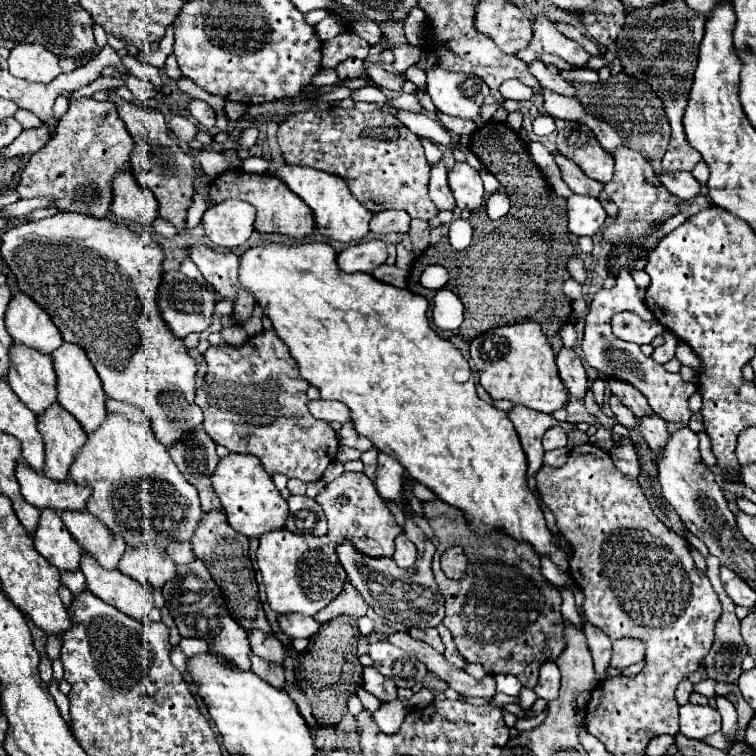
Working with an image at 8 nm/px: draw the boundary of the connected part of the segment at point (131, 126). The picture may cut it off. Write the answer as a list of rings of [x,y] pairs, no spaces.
[[[108,88],[108,98],[110,98],[110,102],[116,104],[116,110],[118,110],[120,118],[124,120],[126,128],[130,130],[130,136],[136,144],[130,158],[132,158],[132,168],[134,168],[138,182],[156,196],[158,214],[164,220],[172,222],[178,230],[182,230],[186,224],[186,212],[188,212],[188,208],[192,204],[192,196],[194,196],[194,186],[192,186],[194,162],[192,162],[192,158],[168,134],[164,116],[158,108],[132,104],[132,102],[120,98],[114,88]]]

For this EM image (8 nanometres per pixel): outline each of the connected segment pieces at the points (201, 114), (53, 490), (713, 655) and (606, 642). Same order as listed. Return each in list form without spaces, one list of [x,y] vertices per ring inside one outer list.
[[[192,98],[188,102],[188,112],[190,112],[190,116],[196,118],[196,122],[200,122],[202,128],[208,128],[210,130],[216,124],[216,114],[214,114],[214,110],[204,100]]]
[[[24,462],[16,466],[16,478],[22,486],[22,496],[28,504],[44,510],[52,508],[58,512],[82,512],[90,498],[90,488],[78,486],[74,482],[54,482],[42,472],[34,472]]]
[[[710,554],[710,556],[706,558],[706,564],[708,564],[706,576],[710,578],[712,588],[714,588],[714,592],[718,594],[720,604],[722,604],[722,616],[720,616],[720,620],[718,620],[718,624],[716,624],[716,638],[714,638],[714,644],[712,644],[712,648],[710,648],[710,652],[708,652],[706,660],[704,660],[704,668],[706,668],[706,672],[708,672],[708,678],[712,678],[712,680],[716,680],[716,682],[736,682],[738,676],[740,676],[740,672],[742,672],[740,664],[742,664],[744,656],[748,654],[748,652],[746,652],[746,644],[744,644],[742,634],[740,634],[740,620],[738,620],[736,614],[734,614],[734,608],[736,608],[734,602],[730,602],[730,598],[724,594],[724,588],[722,588],[720,576],[718,576],[718,568],[720,568],[718,558],[714,558],[714,556]]]
[[[584,622],[584,634],[588,638],[588,646],[594,658],[594,670],[596,674],[604,676],[604,670],[608,668],[610,654],[612,654],[612,642],[606,634],[602,634],[602,630],[598,630],[590,622]]]

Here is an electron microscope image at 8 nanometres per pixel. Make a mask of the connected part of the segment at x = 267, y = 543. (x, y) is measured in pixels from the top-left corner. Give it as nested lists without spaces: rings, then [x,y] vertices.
[[[288,530],[262,534],[256,560],[262,572],[262,580],[266,582],[268,604],[278,614],[300,612],[314,616],[342,592],[346,582],[346,572],[336,556],[334,544],[326,536],[296,536]]]

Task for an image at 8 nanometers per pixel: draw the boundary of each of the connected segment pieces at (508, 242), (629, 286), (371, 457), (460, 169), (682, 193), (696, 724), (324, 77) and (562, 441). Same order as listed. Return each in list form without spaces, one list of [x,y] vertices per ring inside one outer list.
[[[490,120],[484,128],[474,132],[470,150],[502,182],[504,192],[510,192],[508,198],[512,208],[498,220],[490,220],[484,210],[474,212],[472,244],[464,250],[454,250],[446,238],[428,246],[408,272],[408,290],[432,300],[432,292],[420,288],[420,274],[426,266],[440,264],[450,276],[446,288],[462,300],[466,322],[472,330],[486,332],[498,326],[532,320],[538,322],[546,338],[552,340],[570,320],[572,312],[572,302],[562,292],[564,282],[570,278],[566,264],[570,256],[576,256],[576,246],[570,242],[566,228],[566,200],[550,194],[524,142],[508,124]]]
[[[620,270],[618,282],[612,290],[598,290],[594,294],[594,300],[590,304],[590,310],[586,314],[586,330],[584,330],[584,340],[582,340],[582,352],[584,360],[600,370],[606,378],[618,378],[634,384],[646,398],[650,408],[662,416],[666,422],[674,422],[680,426],[686,426],[692,412],[688,408],[688,398],[696,392],[696,386],[692,382],[684,382],[680,374],[670,374],[666,372],[658,362],[654,362],[650,356],[644,356],[640,346],[618,340],[612,330],[610,330],[610,318],[618,312],[630,311],[637,314],[644,321],[651,321],[654,316],[648,309],[640,296],[638,296],[638,286],[634,284],[632,276],[626,270]]]
[[[372,448],[368,450],[366,454],[362,454],[362,464],[364,464],[364,472],[374,480],[374,470],[376,470],[376,456],[378,456],[378,450]]]
[[[456,162],[448,172],[448,184],[456,198],[458,208],[478,210],[484,198],[484,186],[478,170],[468,166],[466,162]]]
[[[662,172],[658,178],[670,194],[682,200],[690,200],[702,194],[702,184],[692,176],[692,172]]]
[[[680,706],[680,732],[688,738],[706,738],[722,728],[720,712],[712,706]]]
[[[324,68],[324,72],[320,74],[320,76],[316,76],[316,80],[314,80],[314,86],[316,88],[324,88],[324,86],[334,86],[338,82],[338,74],[336,74],[336,70],[332,68]]]
[[[552,426],[550,430],[546,430],[544,434],[544,450],[554,450],[554,448],[562,448],[568,442],[568,434],[564,432],[562,426]]]

